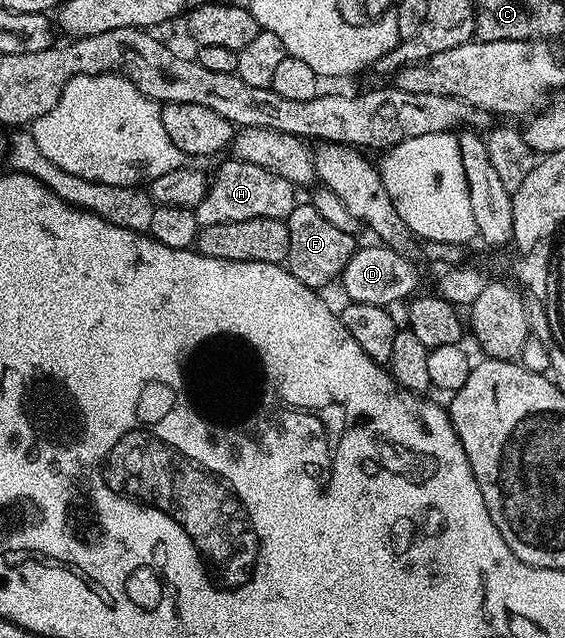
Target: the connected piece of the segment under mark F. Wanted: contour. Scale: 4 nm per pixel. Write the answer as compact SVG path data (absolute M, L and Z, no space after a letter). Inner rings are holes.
M298 202L297 208L289 214L285 220L287 225L287 233L291 233L291 249L287 260L287 270L294 275L299 281L303 281L303 285L314 289L322 289L328 283L336 284L340 280L341 275L345 271L347 261L351 261L351 257L357 251L359 246L358 240L353 240L354 236L350 232L343 229L335 229L335 225L330 225L321 214L314 209L312 202Z

